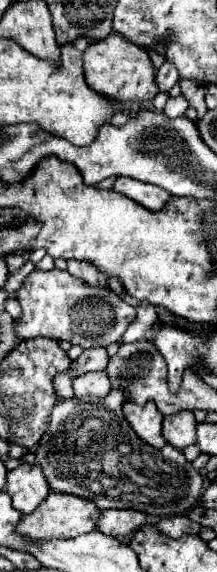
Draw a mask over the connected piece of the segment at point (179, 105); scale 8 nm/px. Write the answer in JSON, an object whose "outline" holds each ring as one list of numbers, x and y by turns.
{"outline":[[181,94,181,96,177,96,177,98,169,98,169,102,167,102,167,106,165,106,165,114,167,114,169,118,177,118,177,116,183,116,189,106,191,106,191,104,189,104,187,98]]}

